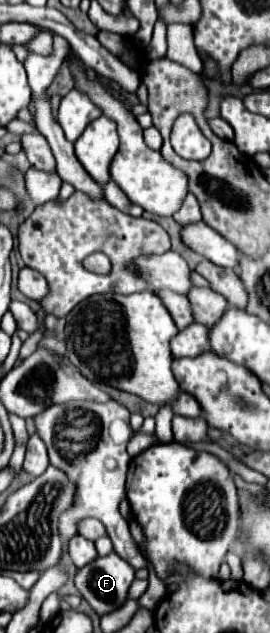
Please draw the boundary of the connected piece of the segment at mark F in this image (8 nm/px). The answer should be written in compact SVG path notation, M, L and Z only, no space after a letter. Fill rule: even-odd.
M111 551L105 557L97 557L95 563L77 569L75 587L99 615L105 615L127 601L125 597L133 579L135 569Z

